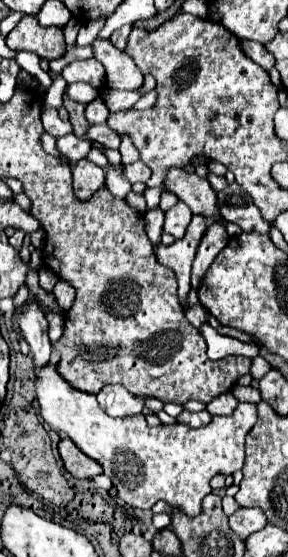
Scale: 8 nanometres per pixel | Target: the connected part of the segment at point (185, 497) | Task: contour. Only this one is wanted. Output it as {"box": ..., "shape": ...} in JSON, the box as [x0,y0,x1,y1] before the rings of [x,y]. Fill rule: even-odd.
{"box":[35,362,257,516],"shape":[[[53,362],[37,370],[35,390],[37,390],[39,412],[43,420],[53,430],[69,436],[85,454],[89,454],[89,458],[95,458],[103,466],[103,472],[111,478],[113,486],[119,490],[119,498],[133,508],[151,508],[157,500],[165,500],[167,504],[181,508],[185,514],[197,516],[201,510],[201,500],[211,492],[209,480],[217,474],[231,476],[235,470],[243,466],[245,436],[257,422],[257,404],[253,402],[241,402],[231,416],[213,416],[213,420],[201,428],[191,428],[179,422],[169,426],[161,424],[157,428],[149,428],[143,414],[135,414],[127,418],[111,418],[99,408],[95,394],[73,388],[67,380],[63,380],[63,376],[57,370],[57,364]]]}

